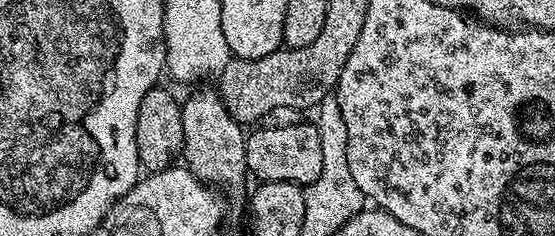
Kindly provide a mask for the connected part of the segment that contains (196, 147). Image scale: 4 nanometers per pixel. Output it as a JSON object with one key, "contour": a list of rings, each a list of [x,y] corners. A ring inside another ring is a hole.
{"contour":[[[195,87],[191,94],[186,98],[182,98],[183,114],[181,115],[181,123],[183,124],[183,152],[182,160],[185,162],[185,167],[194,177],[202,181],[204,185],[210,185],[216,190],[224,191],[227,189],[226,196],[239,197],[243,193],[242,185],[249,181],[247,171],[247,160],[245,159],[245,147],[247,139],[245,136],[244,126],[238,121],[233,120],[229,115],[225,103],[219,97],[218,88],[203,89],[207,87]]]}

